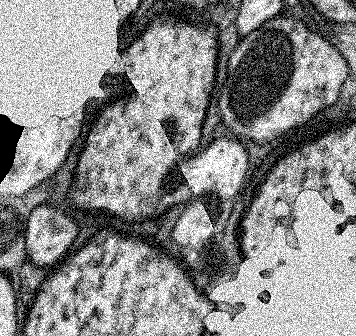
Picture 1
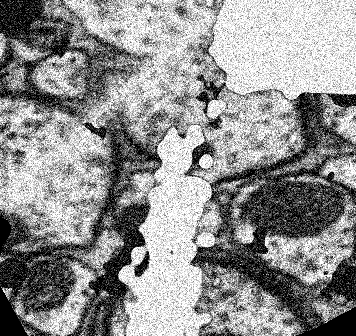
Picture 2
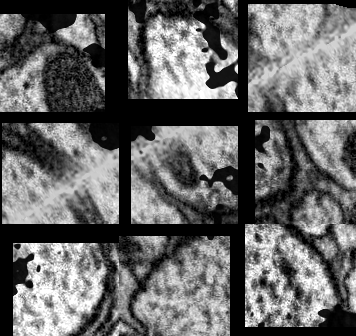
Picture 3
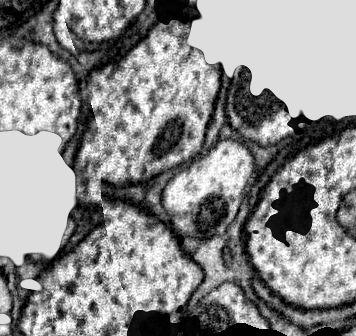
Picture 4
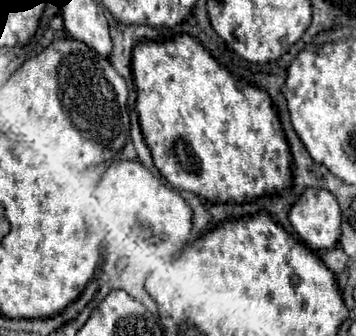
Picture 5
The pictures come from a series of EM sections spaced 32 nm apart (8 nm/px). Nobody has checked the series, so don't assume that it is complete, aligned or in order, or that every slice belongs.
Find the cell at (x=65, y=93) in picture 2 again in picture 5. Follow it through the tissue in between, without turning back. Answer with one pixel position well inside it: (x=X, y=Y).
(x=315, y=216)

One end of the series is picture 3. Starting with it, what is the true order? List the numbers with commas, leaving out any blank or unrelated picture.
3, 5, 4, 1, 2

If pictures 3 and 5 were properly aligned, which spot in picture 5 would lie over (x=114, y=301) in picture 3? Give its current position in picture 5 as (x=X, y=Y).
(x=106, y=272)

